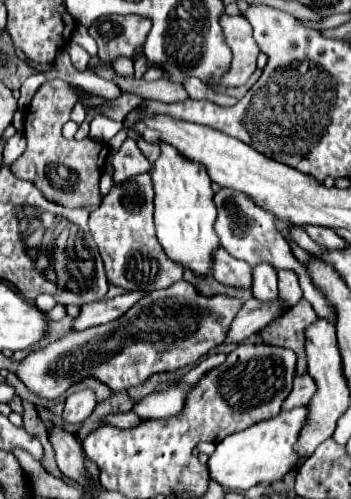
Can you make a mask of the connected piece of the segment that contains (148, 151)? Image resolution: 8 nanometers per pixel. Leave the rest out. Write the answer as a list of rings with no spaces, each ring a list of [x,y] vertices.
[[[138,138],[136,140],[138,142],[138,146],[140,146],[140,150],[142,150],[142,154],[150,160],[150,164],[156,160],[156,156],[160,154],[160,148],[156,146],[156,144],[150,144],[150,142],[144,142],[144,138]]]

